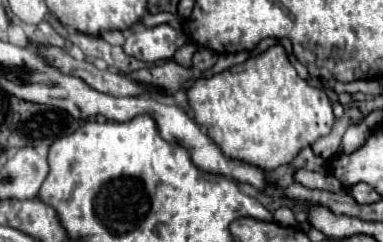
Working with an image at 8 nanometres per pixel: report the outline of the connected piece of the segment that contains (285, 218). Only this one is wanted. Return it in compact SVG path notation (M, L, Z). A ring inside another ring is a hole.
M285 206L279 208L279 210L273 214L273 220L275 220L277 224L283 224L283 226L297 226L293 212L291 212L289 208L285 208Z

